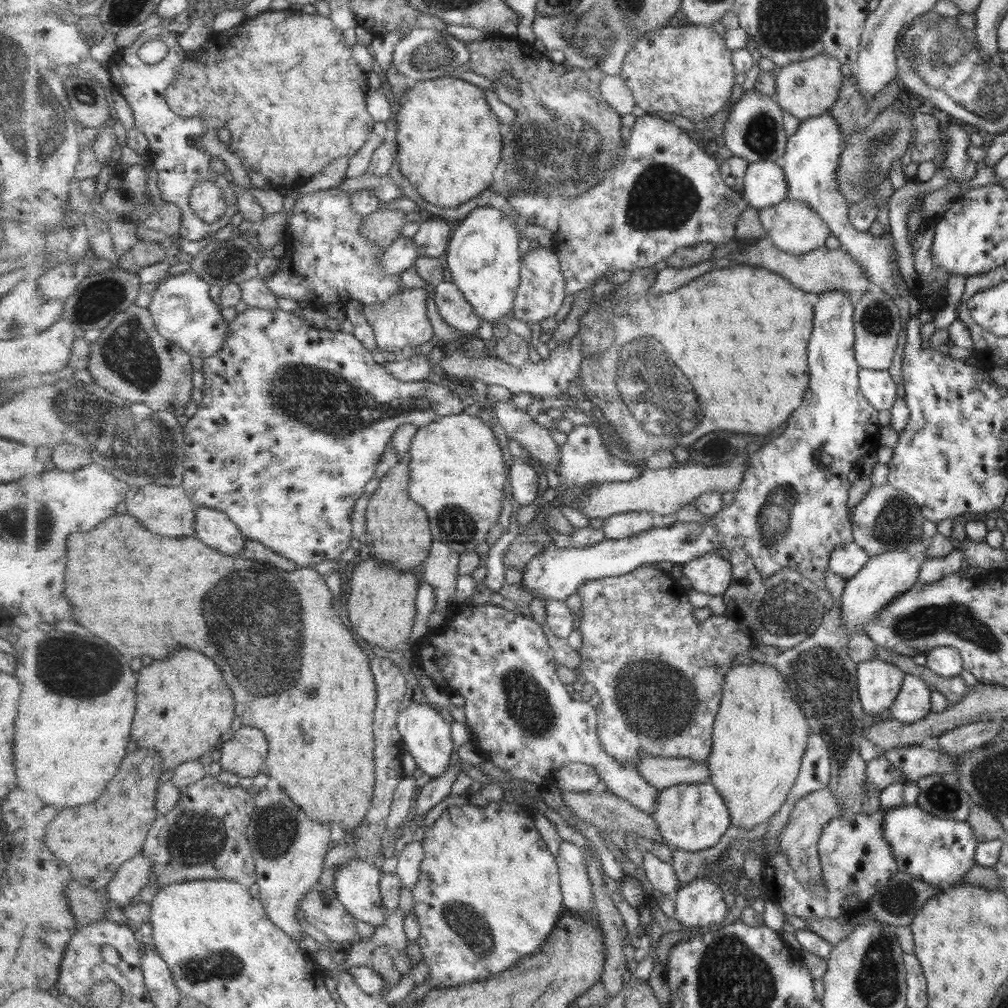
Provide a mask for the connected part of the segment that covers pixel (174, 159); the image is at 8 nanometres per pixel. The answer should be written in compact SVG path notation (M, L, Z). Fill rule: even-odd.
M161 27L159 38L169 46L169 56L157 64L147 64L141 60L139 53L133 56L133 46L137 44L139 48L148 40L145 40L145 32L129 47L118 49L113 53L113 67L111 68L111 80L115 90L117 90L130 105L134 116L134 126L141 131L148 140L149 160L158 172L158 180L156 186L160 191L161 198L165 201L173 202L181 208L182 212L182 227L179 231L179 236L187 240L203 240L205 236L211 232L217 232L219 228L227 226L231 222L231 218L235 216L235 212L239 212L238 196L233 188L233 181L226 178L226 174L215 172L212 167L212 158L199 146L195 146L195 138L207 134L205 124L201 118L183 118L181 115L173 112L166 99L166 90L168 86L176 80L179 74L179 68L185 58L188 56L188 51L185 51L178 42L177 35L167 32L165 27ZM210 180L215 182L217 186L222 188L224 197L227 200L228 207L226 208L224 217L221 220L208 224L203 222L197 214L191 209L189 198L191 198L191 190L196 184Z

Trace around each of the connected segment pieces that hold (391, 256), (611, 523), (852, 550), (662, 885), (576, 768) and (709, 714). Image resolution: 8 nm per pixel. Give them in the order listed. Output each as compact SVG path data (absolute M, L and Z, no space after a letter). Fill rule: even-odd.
M400 236L391 246L386 247L380 258L380 266L388 274L402 274L411 266L416 266L419 257L414 237Z
M643 511L614 514L604 520L602 529L607 539L624 539L658 525L658 516Z
M851 540L847 544L837 545L832 550L828 570L847 580L863 568L869 557L870 555Z
M644 852L644 870L646 877L657 891L664 895L674 897L674 892L679 892L679 878L675 874L675 868L669 863L662 862L651 852Z
M572 762L571 765L557 770L554 784L562 791L585 792L593 790L601 782L603 779L594 766L584 762Z
M655 563L640 566L639 569L622 574L620 577L600 578L592 580L583 585L579 590L577 604L584 612L579 629L583 635L583 644L579 650L582 656L582 663L578 671L595 689L602 701L596 707L599 717L600 739L605 752L608 752L613 758L617 759L623 766L637 766L640 764L642 754L652 754L653 756L688 758L697 762L708 761L712 756L712 746L714 741L714 725L717 715L720 712L720 704L724 696L725 675L737 665L752 665L755 663L748 655L750 648L757 647L752 637L745 634L739 623L735 619L725 616L711 615L703 622L697 622L693 618L693 606L687 599L687 588L682 585L683 580L673 579L669 572L659 570Z

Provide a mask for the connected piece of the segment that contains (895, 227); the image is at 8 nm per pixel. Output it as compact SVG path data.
M941 174L933 175L928 181L919 182L916 179L905 180L904 184L895 189L888 200L888 223L892 246L896 250L896 268L898 274L911 289L916 284L917 273L913 269L913 253L911 253L911 238L908 238L906 216L910 206L927 193L933 192L950 182Z

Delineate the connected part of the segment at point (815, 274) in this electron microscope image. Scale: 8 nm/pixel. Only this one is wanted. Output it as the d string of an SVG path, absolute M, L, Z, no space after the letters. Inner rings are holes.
M768 234L752 241L735 237L735 241L737 242L737 249L728 256L730 260L734 261L735 266L747 262L747 264L772 270L785 278L789 278L795 286L801 287L805 292L818 295L830 290L838 290L855 298L860 298L872 287L868 282L867 274L864 274L864 270L856 263L852 255L847 254L841 248L829 249L822 246L811 253L797 256L781 250Z

